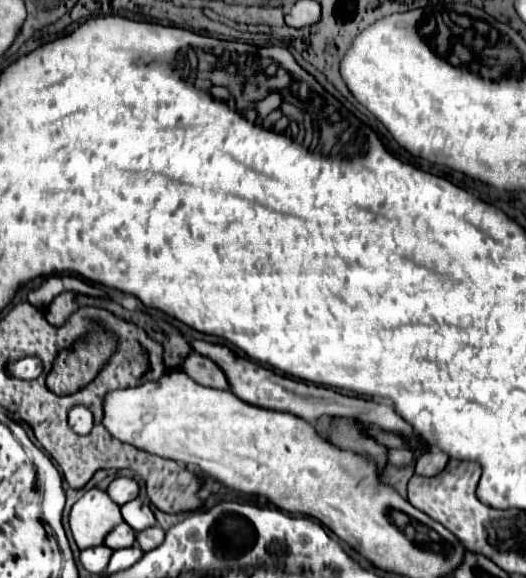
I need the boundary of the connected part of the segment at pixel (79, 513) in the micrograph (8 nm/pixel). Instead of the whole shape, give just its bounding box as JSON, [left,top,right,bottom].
[68,487,122,549]

